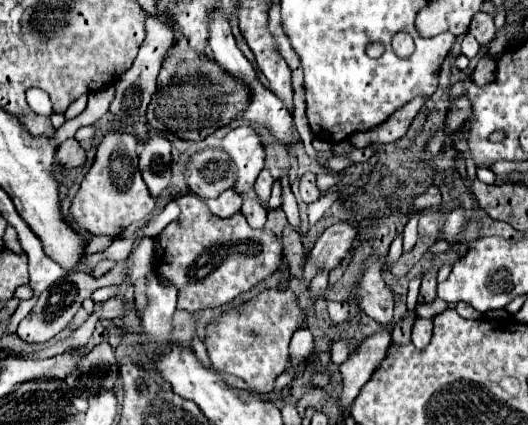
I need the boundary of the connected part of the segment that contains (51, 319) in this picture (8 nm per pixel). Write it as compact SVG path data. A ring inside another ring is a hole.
M116 263L116 267L112 267L106 275L102 275L98 279L94 279L88 273L68 273L64 277L60 277L46 291L40 293L40 297L38 297L34 309L30 311L30 315L20 321L18 331L16 331L18 337L26 343L46 343L48 339L52 339L54 335L58 335L62 329L66 329L70 325L76 311L82 307L84 299L90 299L96 289L106 287L106 285L124 283L124 279L120 279L120 271L124 271L124 263Z

